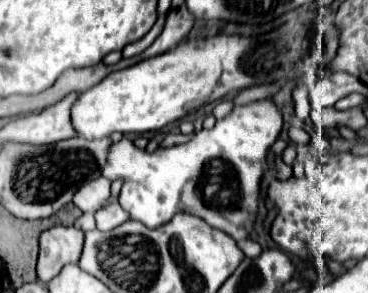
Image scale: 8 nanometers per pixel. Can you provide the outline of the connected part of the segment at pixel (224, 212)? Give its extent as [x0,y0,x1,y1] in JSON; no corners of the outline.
[101,100,281,242]

